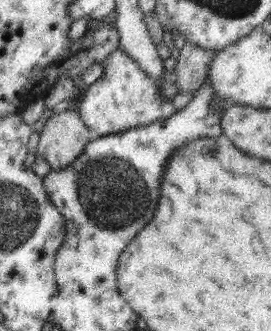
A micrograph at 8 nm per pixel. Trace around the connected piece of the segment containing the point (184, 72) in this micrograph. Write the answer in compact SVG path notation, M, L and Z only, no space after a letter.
M193 41L179 43L179 54L176 55L177 65L173 69L175 86L181 94L197 92L206 82L207 69L212 58L216 55L216 51L205 50Z

